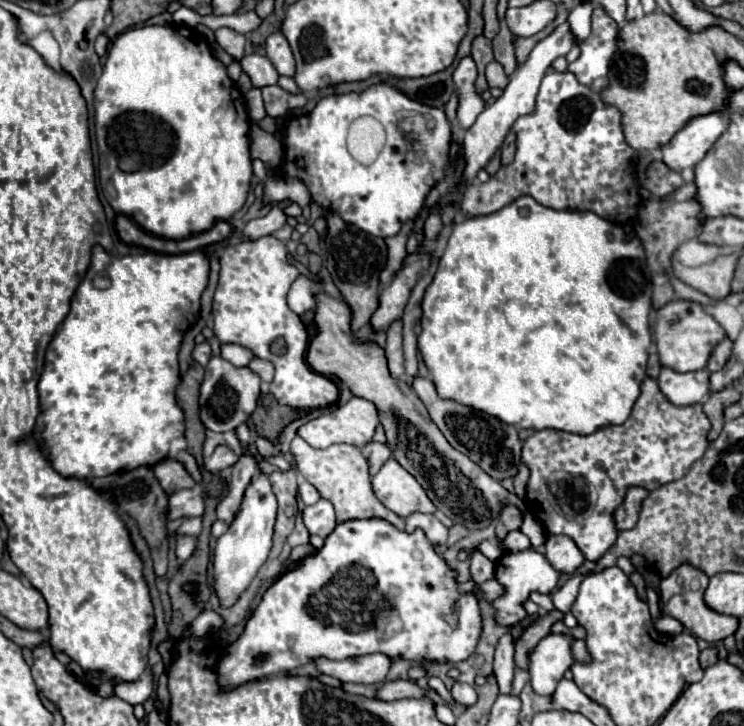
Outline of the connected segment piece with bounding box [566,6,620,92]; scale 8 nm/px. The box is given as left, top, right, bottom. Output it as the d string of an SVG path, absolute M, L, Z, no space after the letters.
M600 6L592 12L592 34L580 44L580 58L568 64L566 72L572 72L584 86L594 92L606 90L608 66L620 44L620 28Z

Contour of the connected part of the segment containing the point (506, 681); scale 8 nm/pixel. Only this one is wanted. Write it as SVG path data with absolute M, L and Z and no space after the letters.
M506 634L500 638L494 654L494 676L498 682L500 694L512 692L512 680L514 680L514 644L512 636Z

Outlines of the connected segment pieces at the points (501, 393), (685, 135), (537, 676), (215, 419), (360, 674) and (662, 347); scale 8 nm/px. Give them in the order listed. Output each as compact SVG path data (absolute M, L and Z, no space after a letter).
M522 196L494 214L464 218L454 224L444 254L440 256L440 264L434 274L434 280L426 288L422 300L424 314L422 314L422 334L418 338L418 348L422 352L424 364L432 374L432 382L438 390L438 396L458 400L460 404L478 408L518 428L532 428L532 430L554 428L584 436L602 426L622 424L628 420L632 406L640 396L640 382L646 378L648 348L652 342L648 330L650 304L652 304L652 286L646 264L646 250L634 232L626 232L622 226L604 220L594 212L552 210L538 204L530 196Z
M716 112L690 120L670 144L662 146L662 162L674 172L694 168L712 148L714 140L726 130L726 124L728 118Z
M548 634L530 656L530 684L538 694L552 694L564 672L574 664L574 638L568 634Z
M212 356L200 388L200 420L208 430L228 432L250 418L260 396L260 378L248 368L236 368L222 356Z
M382 654L346 658L346 660L316 660L316 666L322 674L334 676L340 682L354 684L378 684L386 680L392 660Z
M672 300L654 312L656 316L656 346L660 362L676 372L702 370L712 354L712 350L726 338L724 328L698 304L690 300Z

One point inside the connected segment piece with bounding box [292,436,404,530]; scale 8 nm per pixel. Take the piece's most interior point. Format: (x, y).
(340, 473)

